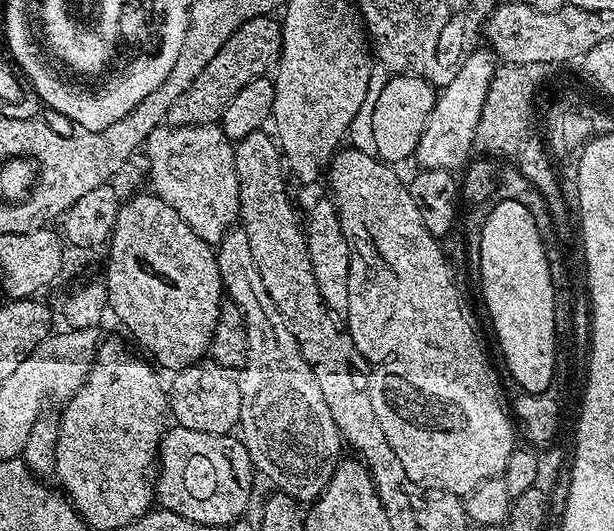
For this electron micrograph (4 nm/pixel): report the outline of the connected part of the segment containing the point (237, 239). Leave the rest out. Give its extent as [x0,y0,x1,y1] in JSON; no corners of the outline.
[215,229,343,501]

